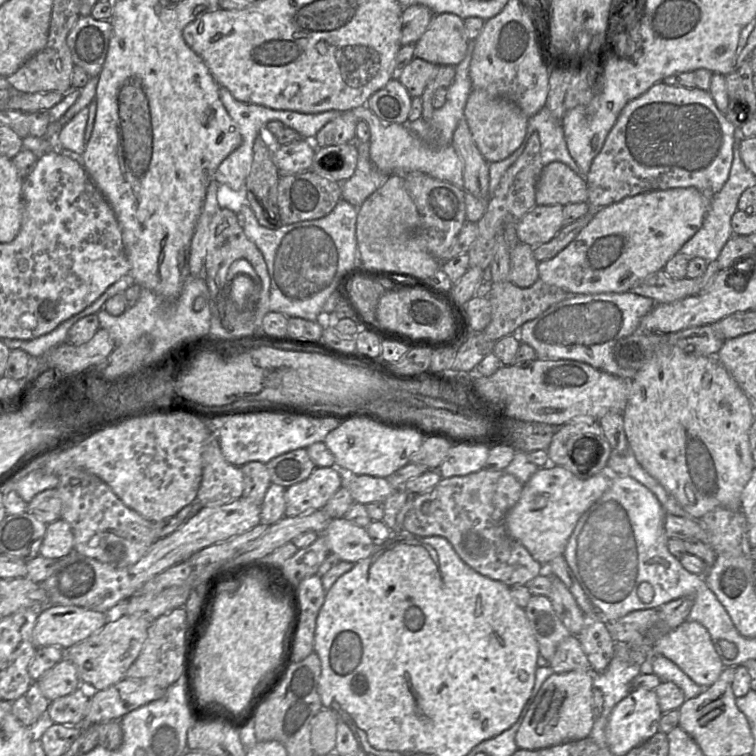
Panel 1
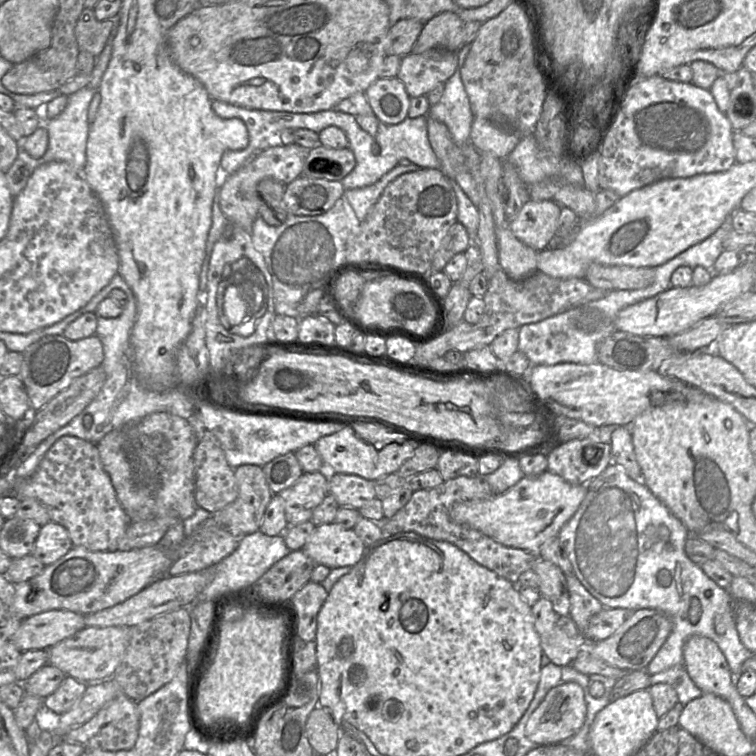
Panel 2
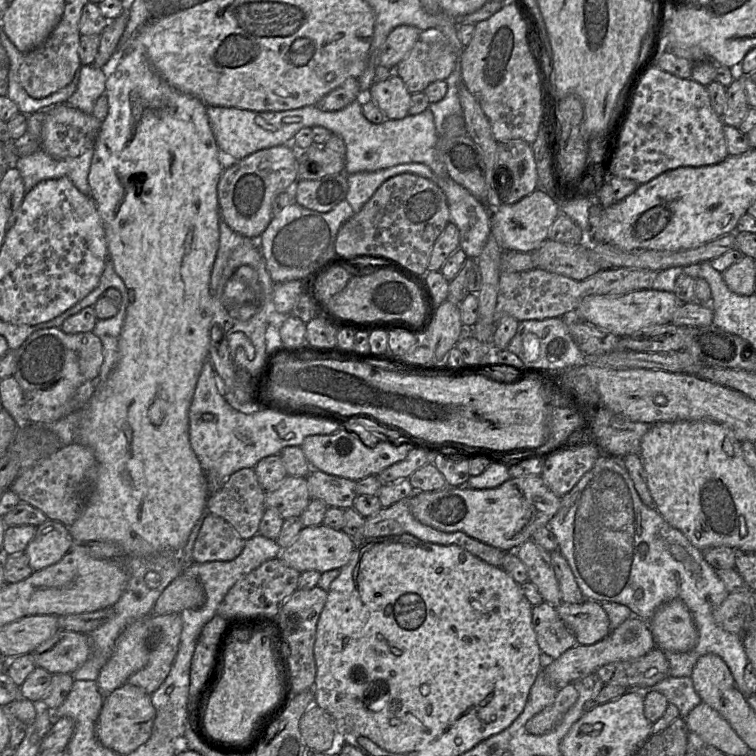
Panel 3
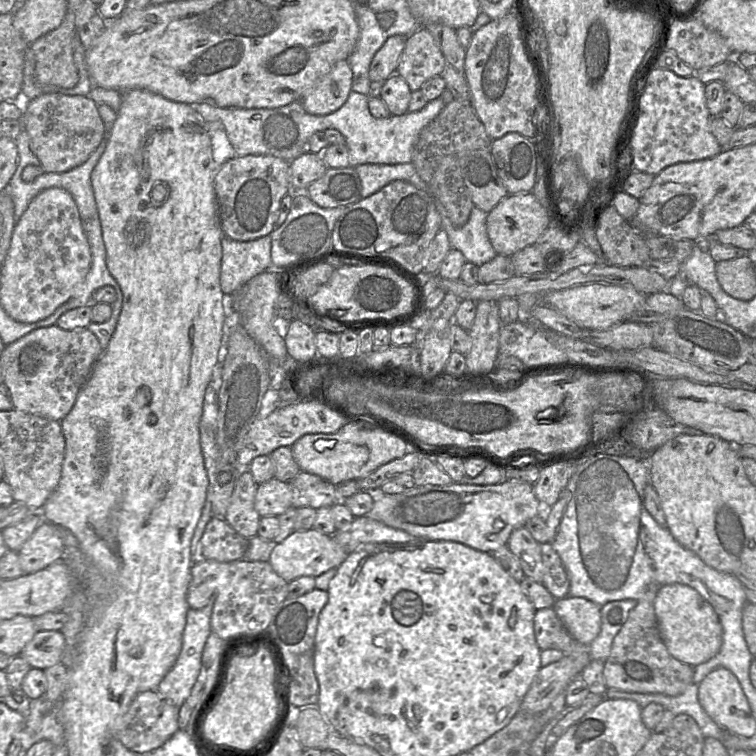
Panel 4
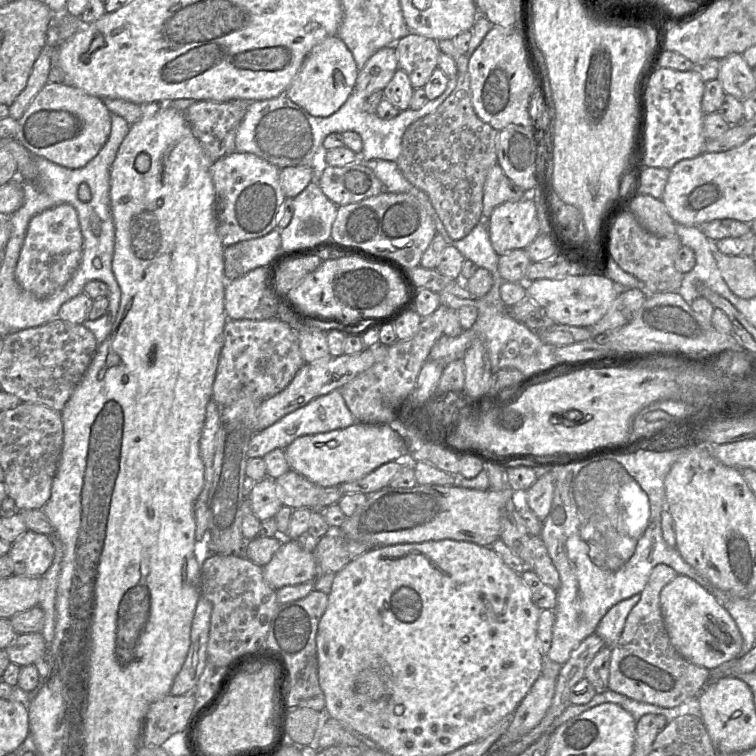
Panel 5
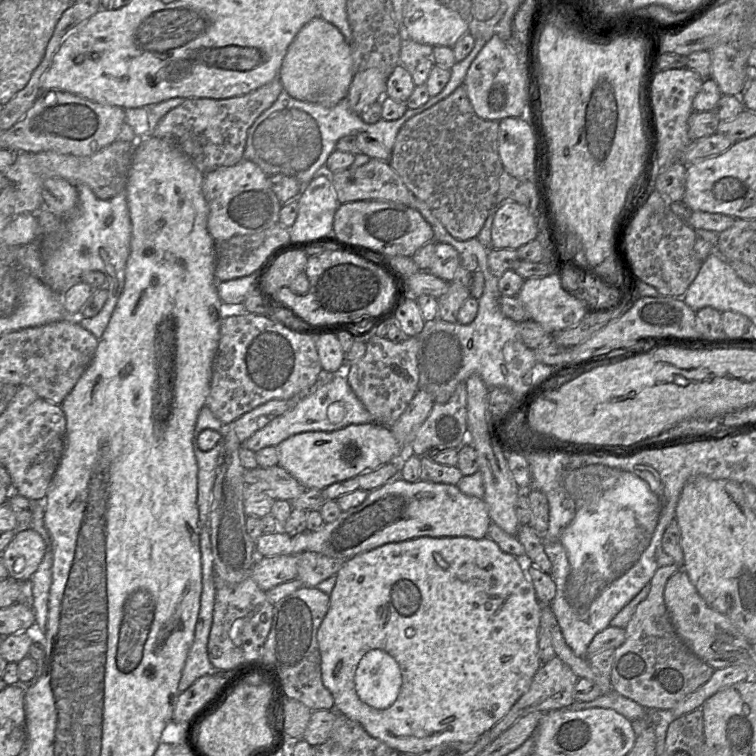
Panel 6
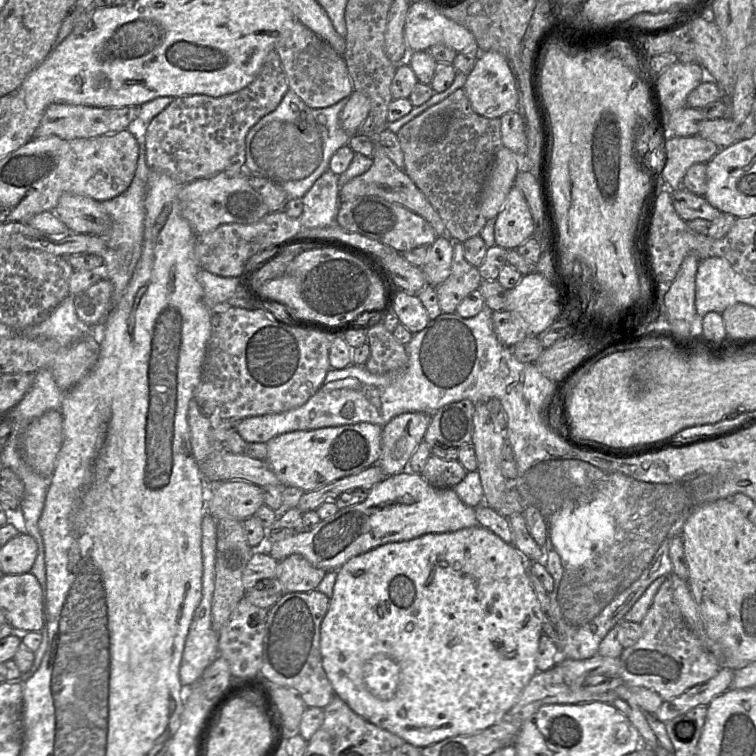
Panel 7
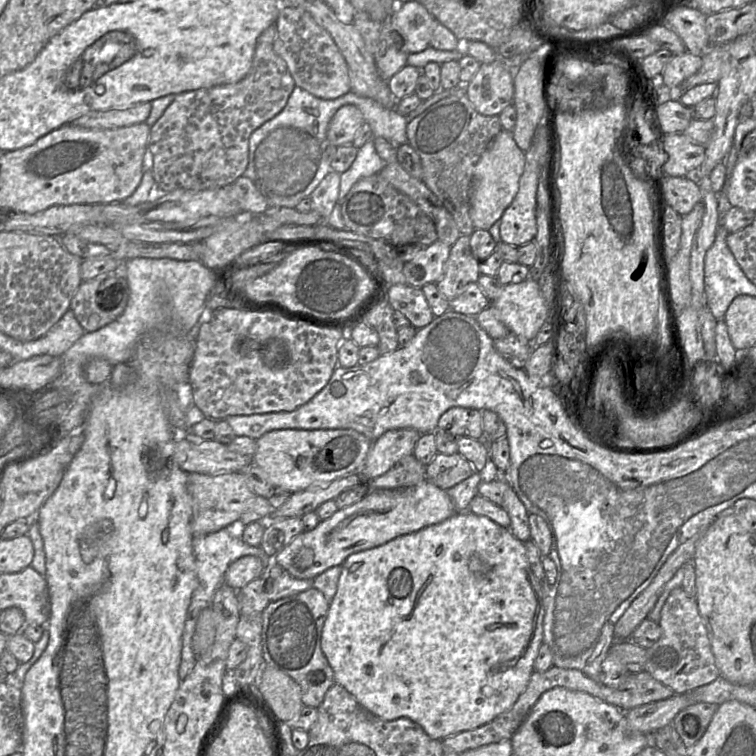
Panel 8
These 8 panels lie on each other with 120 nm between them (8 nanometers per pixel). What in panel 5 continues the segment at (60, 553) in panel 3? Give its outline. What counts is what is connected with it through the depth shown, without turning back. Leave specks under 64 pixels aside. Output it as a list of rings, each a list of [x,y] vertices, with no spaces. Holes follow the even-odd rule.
[[[27,530],[12,545],[8,556],[13,562],[15,576],[40,578],[51,566],[55,555],[55,548],[50,536]]]

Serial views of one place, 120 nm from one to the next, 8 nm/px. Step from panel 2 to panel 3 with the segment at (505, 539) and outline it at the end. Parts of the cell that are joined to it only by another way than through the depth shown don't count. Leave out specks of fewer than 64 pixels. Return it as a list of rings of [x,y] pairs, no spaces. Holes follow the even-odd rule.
[[[521,476],[490,489],[446,485],[436,491],[416,491],[410,496],[409,508],[424,525],[443,532],[464,532],[502,551],[512,552],[532,539],[537,529],[548,525],[560,502],[561,497],[547,487],[541,476]]]

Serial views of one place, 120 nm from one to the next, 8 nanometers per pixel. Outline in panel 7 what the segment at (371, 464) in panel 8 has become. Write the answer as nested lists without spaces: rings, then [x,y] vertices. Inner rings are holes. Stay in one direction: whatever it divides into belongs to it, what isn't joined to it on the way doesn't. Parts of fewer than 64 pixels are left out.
[[[420,412],[403,413],[382,427],[381,454],[377,464],[385,476],[408,468],[412,453],[423,441],[431,416]]]

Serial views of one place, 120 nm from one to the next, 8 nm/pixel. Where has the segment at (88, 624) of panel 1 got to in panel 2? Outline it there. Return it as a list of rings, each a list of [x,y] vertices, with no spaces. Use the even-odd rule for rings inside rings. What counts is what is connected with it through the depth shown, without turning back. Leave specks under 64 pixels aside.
[[[50,610],[22,620],[13,636],[21,652],[47,650],[86,627],[85,615],[69,610]]]

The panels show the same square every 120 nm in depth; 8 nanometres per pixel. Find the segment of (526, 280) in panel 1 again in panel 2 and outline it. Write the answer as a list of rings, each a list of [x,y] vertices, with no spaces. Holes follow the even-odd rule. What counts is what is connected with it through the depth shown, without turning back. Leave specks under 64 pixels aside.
[[[496,227],[495,234],[501,269],[513,280],[528,278],[537,270],[538,251],[520,241],[506,227]]]

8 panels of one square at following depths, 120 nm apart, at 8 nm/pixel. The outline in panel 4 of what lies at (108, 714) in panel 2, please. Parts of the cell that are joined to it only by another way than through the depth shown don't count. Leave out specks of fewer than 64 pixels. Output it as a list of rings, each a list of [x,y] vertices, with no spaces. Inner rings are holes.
[[[157,690],[138,694],[127,710],[111,724],[111,738],[118,739],[127,749],[137,753],[152,753],[179,729],[179,707]]]

